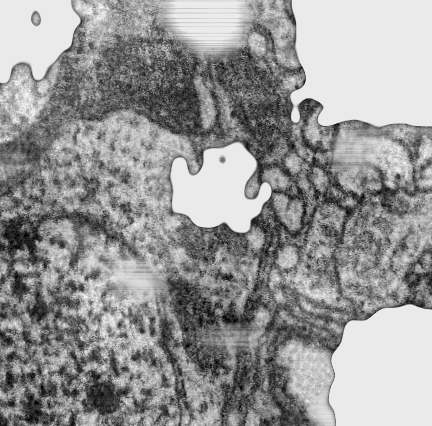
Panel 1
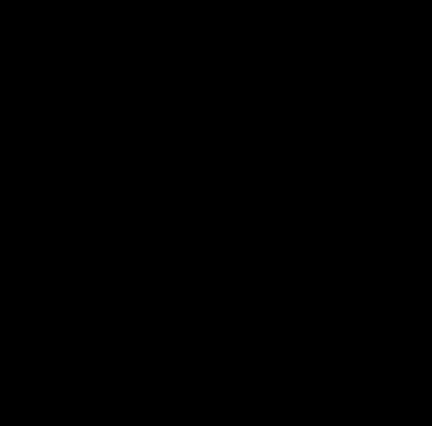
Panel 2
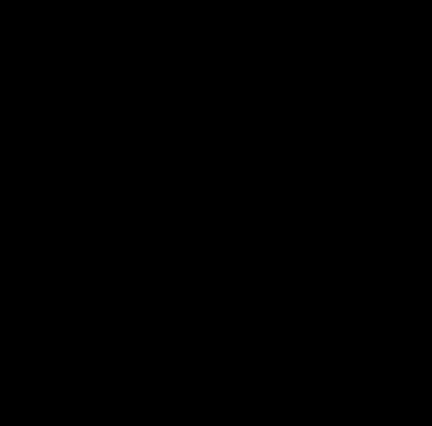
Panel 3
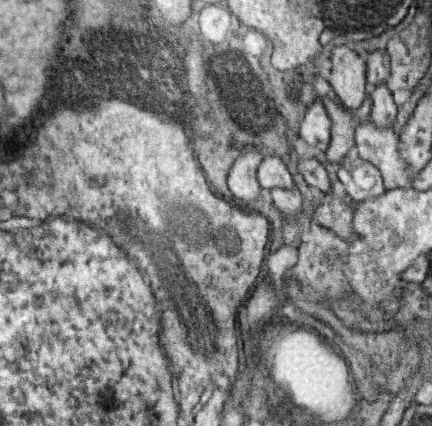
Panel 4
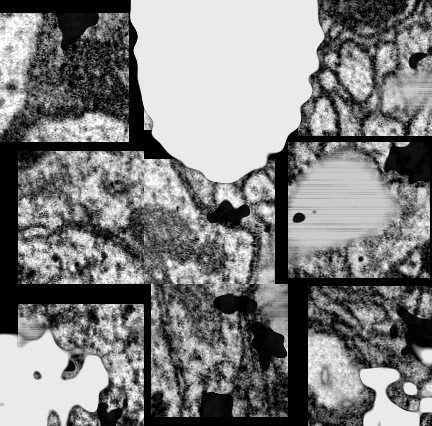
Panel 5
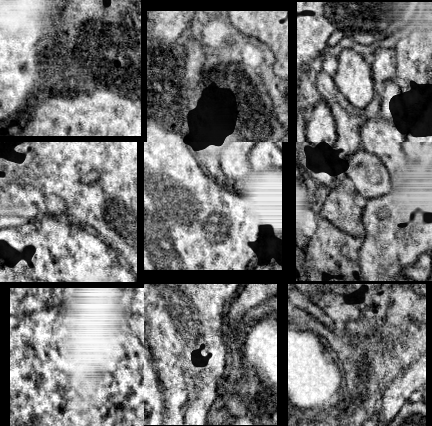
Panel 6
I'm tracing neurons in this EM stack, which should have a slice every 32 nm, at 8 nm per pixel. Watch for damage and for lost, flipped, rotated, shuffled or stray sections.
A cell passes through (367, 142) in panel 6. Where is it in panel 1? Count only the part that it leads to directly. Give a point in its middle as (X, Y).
(393, 160)

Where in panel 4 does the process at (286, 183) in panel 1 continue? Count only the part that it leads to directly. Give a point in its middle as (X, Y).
(272, 173)

